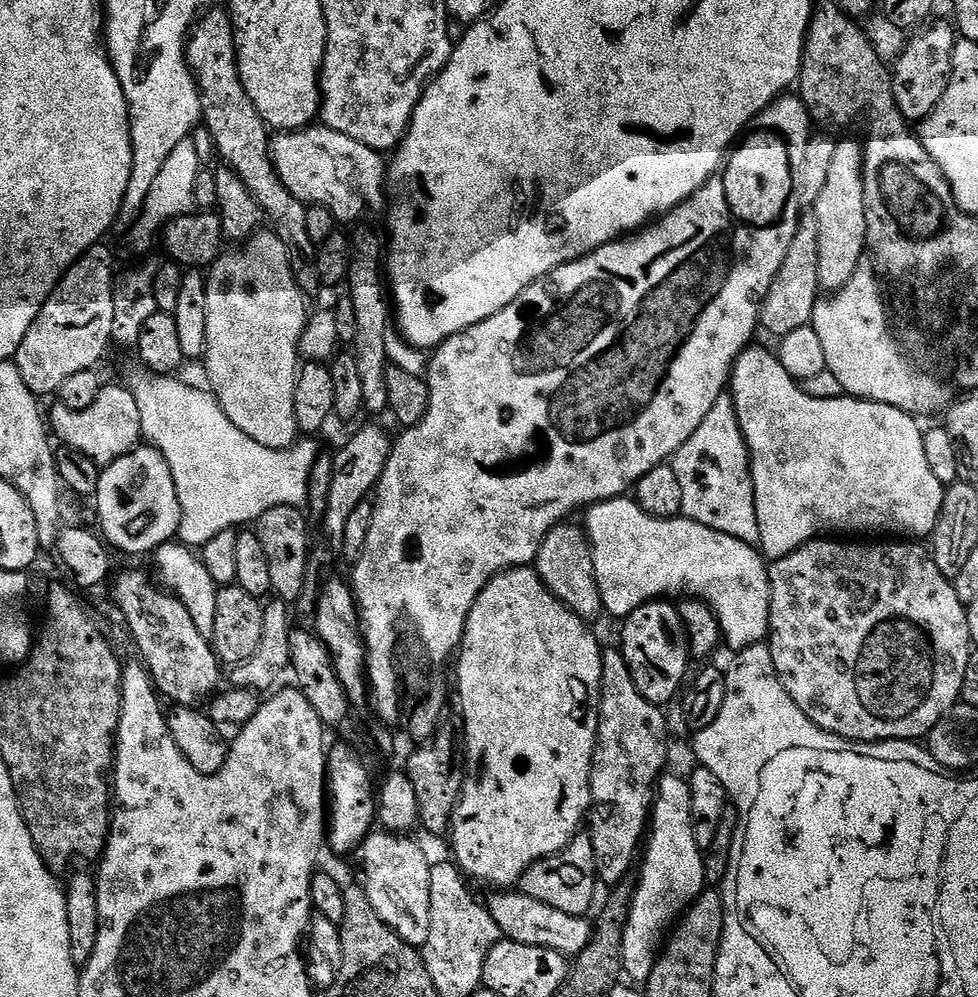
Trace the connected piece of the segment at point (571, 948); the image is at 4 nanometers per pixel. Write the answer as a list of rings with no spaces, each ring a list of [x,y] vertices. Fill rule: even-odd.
[[[519,890],[497,891],[486,900],[486,907],[501,928],[503,939],[512,940],[522,946],[538,946],[575,958],[582,950],[586,950],[592,937],[594,924],[587,916],[575,916],[566,914],[563,910],[554,910],[554,906],[546,906],[538,902],[538,898],[530,898]]]

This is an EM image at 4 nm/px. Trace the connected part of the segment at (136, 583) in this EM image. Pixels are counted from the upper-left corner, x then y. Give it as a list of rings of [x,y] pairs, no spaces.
[[[140,568],[119,572],[110,584],[112,600],[128,623],[128,632],[140,651],[139,659],[148,669],[157,693],[182,708],[203,705],[203,700],[207,701],[217,691],[220,680],[222,684],[222,665],[216,659],[209,637],[197,629],[183,602],[158,586],[151,575],[148,577]]]

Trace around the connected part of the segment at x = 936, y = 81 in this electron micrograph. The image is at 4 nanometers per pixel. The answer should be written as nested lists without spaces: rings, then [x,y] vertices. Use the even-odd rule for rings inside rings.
[[[936,24],[933,28],[920,30],[925,32],[917,31],[917,36],[897,58],[896,68],[891,69],[896,105],[909,122],[923,122],[934,110],[934,106],[938,106],[942,94],[946,94],[948,79],[952,77],[952,55],[958,39],[957,29],[949,24]]]

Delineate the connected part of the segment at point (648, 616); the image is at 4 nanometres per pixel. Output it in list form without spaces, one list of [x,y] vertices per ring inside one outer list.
[[[664,598],[651,600],[649,604],[638,606],[638,610],[631,612],[623,624],[622,651],[630,666],[630,674],[634,674],[638,690],[651,704],[668,706],[676,695],[681,695],[685,687],[684,675],[688,672],[688,660],[690,661],[688,635],[679,607]]]

